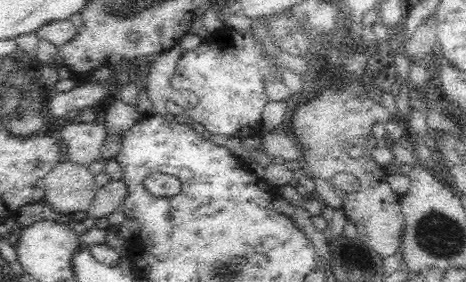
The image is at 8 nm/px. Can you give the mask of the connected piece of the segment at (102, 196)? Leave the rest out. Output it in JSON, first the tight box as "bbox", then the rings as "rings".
{"bbox":[86,179,127,219],"rings":[[[123,179],[109,181],[104,187],[97,188],[93,202],[86,208],[88,217],[93,219],[108,217],[115,210],[121,209],[127,187]]]}

